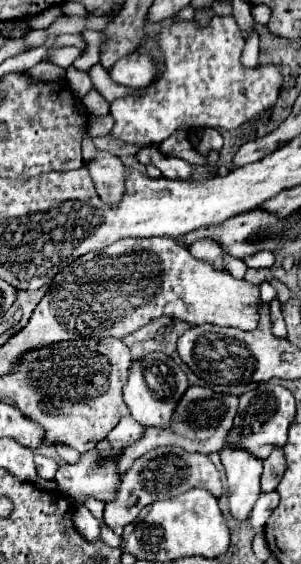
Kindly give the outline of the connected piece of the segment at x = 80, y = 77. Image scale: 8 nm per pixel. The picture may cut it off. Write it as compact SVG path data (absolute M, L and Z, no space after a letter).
M73 66L67 68L67 84L71 86L71 90L73 90L73 94L77 98L83 98L85 94L89 94L93 90L93 84L91 84L87 72L81 72L81 70L73 68Z

